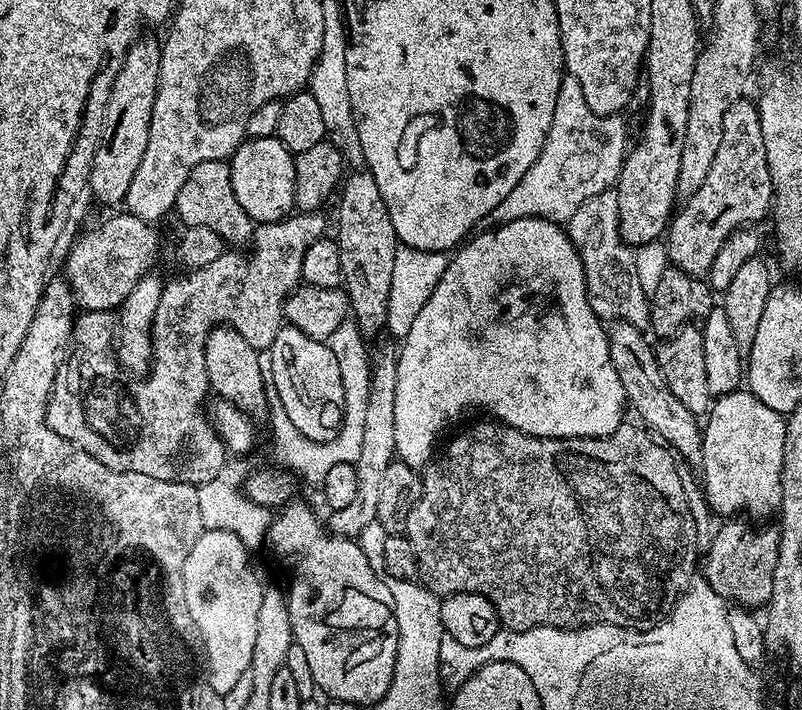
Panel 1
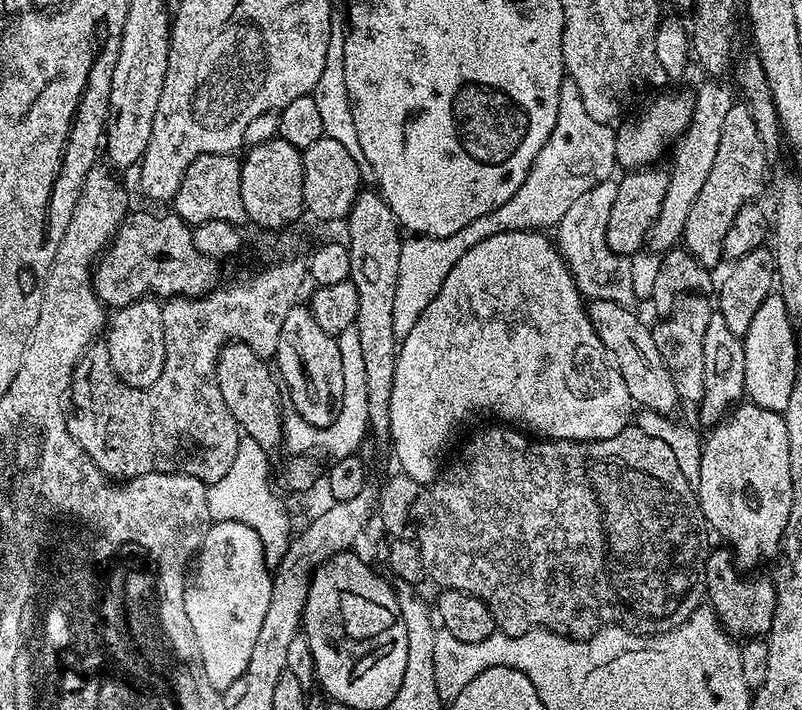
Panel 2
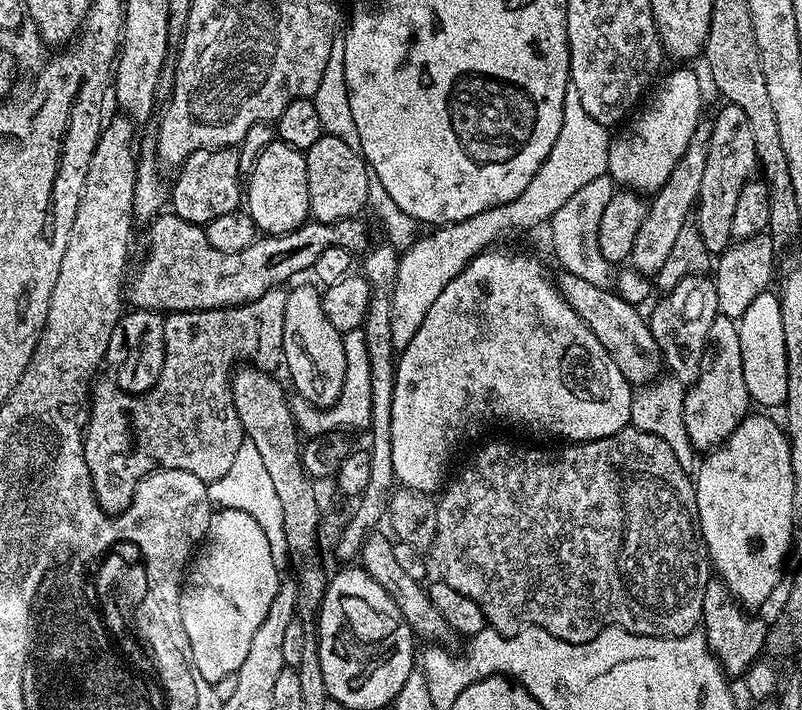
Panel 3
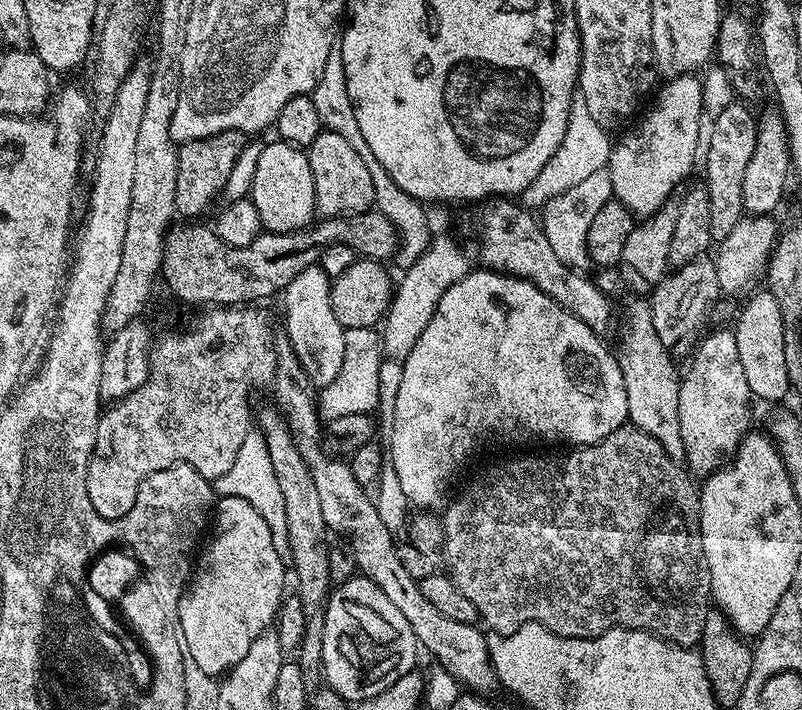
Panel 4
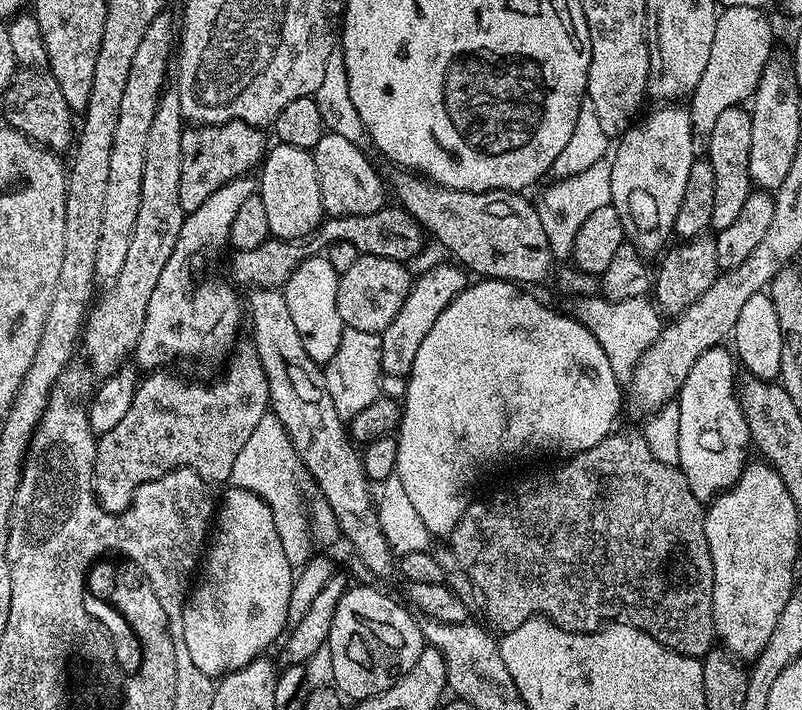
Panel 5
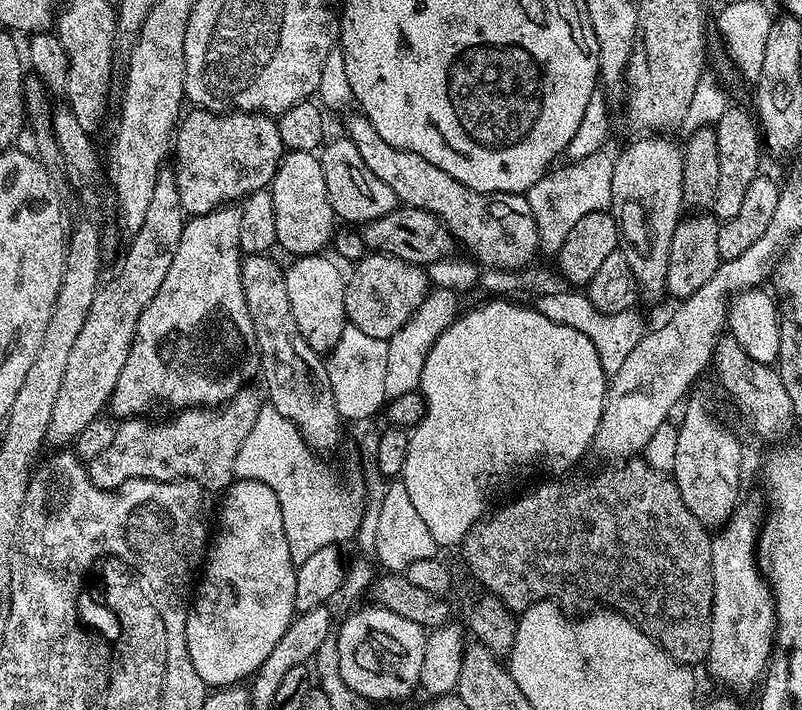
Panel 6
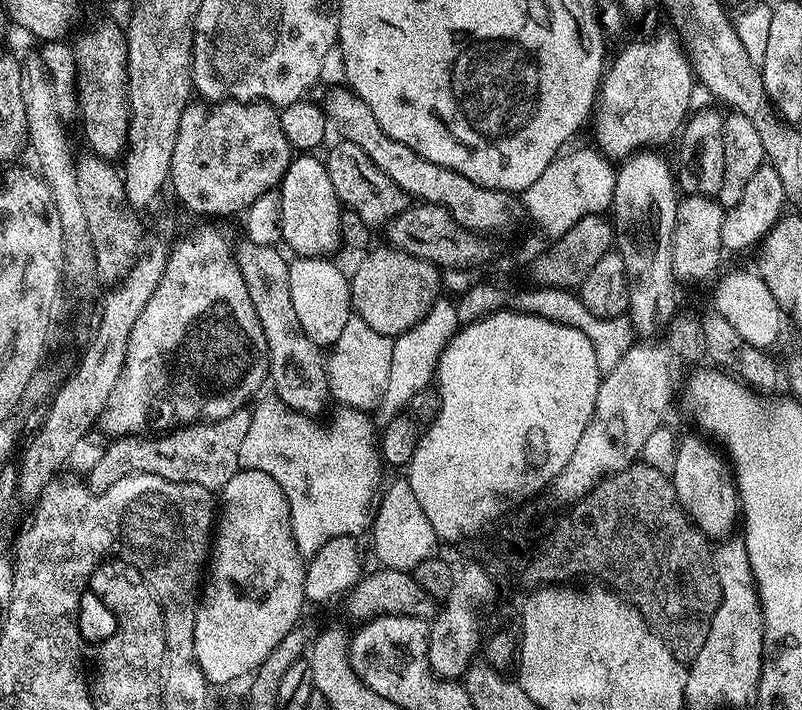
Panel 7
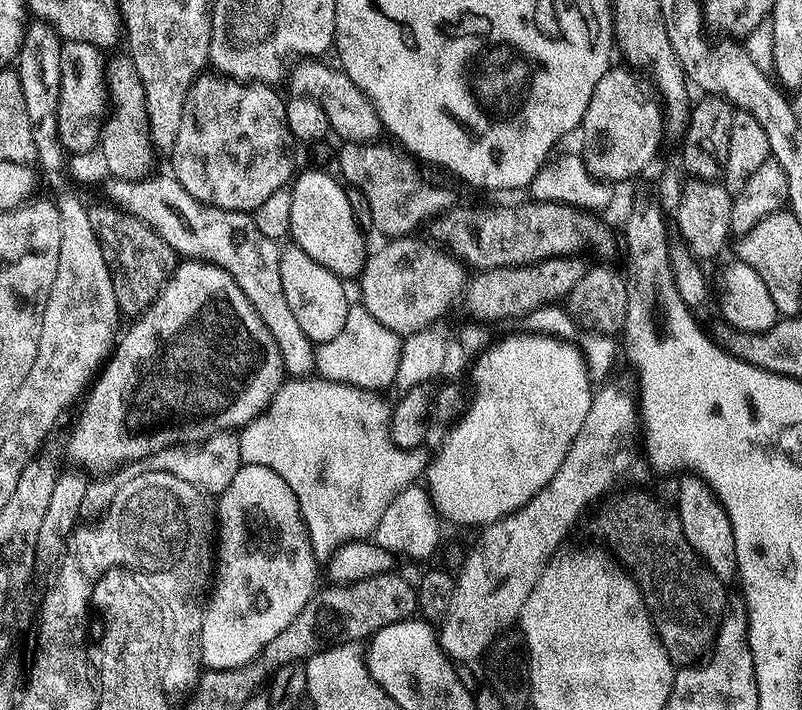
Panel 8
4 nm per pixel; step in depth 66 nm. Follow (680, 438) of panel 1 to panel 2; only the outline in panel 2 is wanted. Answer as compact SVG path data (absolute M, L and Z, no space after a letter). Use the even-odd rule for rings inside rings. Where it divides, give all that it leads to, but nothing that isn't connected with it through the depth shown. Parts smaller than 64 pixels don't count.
M594 300L587 305L587 309L598 334L598 342L602 342L604 352L618 374L622 374L622 382L626 382L626 390L630 390L632 401L644 410L672 414L681 399L674 390L674 378L670 378L666 362L662 362L662 354L658 354L658 346L654 346L652 328L644 325L631 307L616 302Z

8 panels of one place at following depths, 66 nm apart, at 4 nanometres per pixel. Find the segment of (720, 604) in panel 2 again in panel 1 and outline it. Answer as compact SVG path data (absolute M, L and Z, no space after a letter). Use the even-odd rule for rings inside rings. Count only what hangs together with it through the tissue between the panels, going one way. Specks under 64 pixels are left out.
M728 518L712 536L708 544L708 553L702 556L702 578L726 602L747 610L763 609L767 605L770 594L774 590L774 565L778 563L778 544L780 538L779 527L747 528L743 519Z

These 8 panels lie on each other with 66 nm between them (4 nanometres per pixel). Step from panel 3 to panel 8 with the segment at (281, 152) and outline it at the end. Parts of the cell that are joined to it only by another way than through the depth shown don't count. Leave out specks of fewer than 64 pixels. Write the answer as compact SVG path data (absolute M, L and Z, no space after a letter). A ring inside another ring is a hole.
M304 172L299 176L300 173L290 184L291 243L310 254L310 258L314 258L318 266L326 266L326 270L334 275L341 278L359 277L366 259L366 236L354 222L345 185L328 172Z

